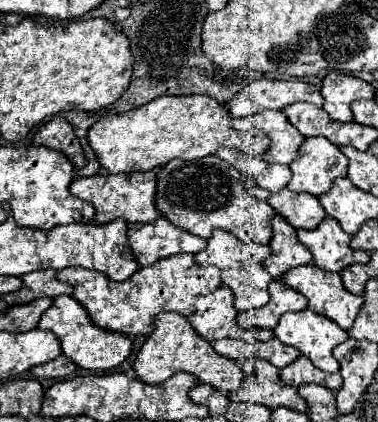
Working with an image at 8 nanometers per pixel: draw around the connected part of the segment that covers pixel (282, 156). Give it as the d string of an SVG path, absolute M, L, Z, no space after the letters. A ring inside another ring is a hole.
M263 111L253 117L233 119L233 127L237 127L239 131L257 127L269 135L271 145L263 155L267 163L289 165L293 159L299 157L299 147L305 141L305 137L299 135L299 131L289 123L289 119L285 119L283 111Z

